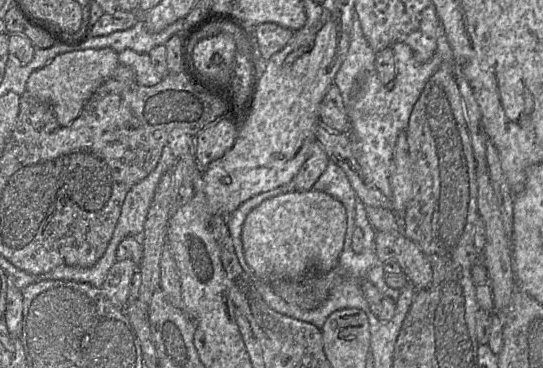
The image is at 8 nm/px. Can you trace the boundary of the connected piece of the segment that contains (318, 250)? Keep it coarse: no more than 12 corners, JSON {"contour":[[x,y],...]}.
{"contour":[[311,189],[247,215],[243,254],[261,280],[337,266],[344,206]]}

